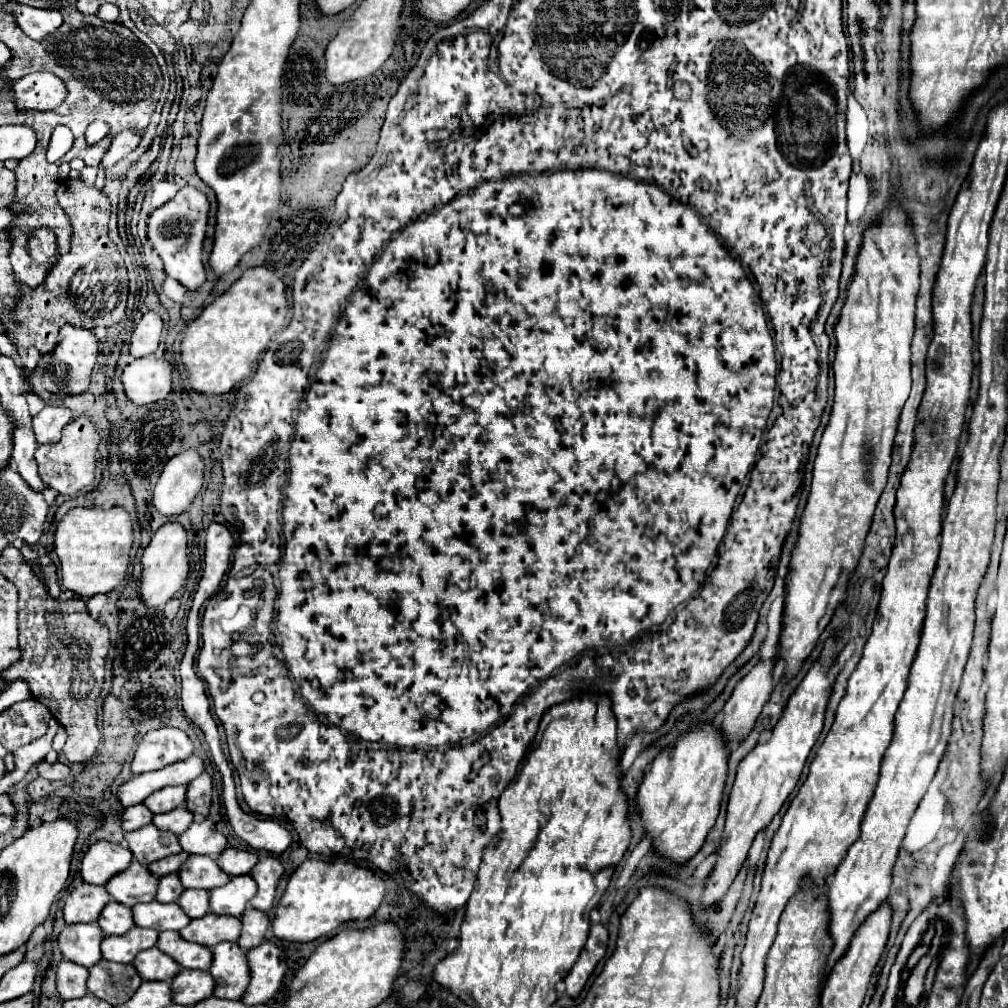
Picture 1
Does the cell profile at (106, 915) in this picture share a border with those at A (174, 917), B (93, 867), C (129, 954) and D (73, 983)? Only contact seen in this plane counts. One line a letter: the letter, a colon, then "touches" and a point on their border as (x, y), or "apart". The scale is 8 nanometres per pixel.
A: touches (133, 917)
B: apart
C: touches (119, 934)
D: apart

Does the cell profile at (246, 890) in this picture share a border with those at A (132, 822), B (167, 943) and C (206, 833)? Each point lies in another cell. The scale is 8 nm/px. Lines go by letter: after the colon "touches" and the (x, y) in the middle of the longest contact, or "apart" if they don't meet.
A: apart
B: apart
C: apart

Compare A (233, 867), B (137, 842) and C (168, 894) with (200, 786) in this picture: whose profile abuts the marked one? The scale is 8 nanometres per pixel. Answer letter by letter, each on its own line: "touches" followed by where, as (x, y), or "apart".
A: apart
B: apart
C: apart

